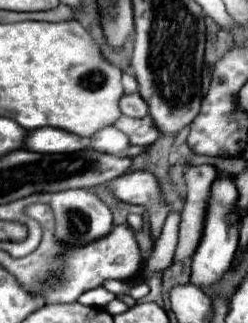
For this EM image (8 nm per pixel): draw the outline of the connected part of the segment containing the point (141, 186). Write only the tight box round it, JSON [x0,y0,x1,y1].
[111,172,169,242]

